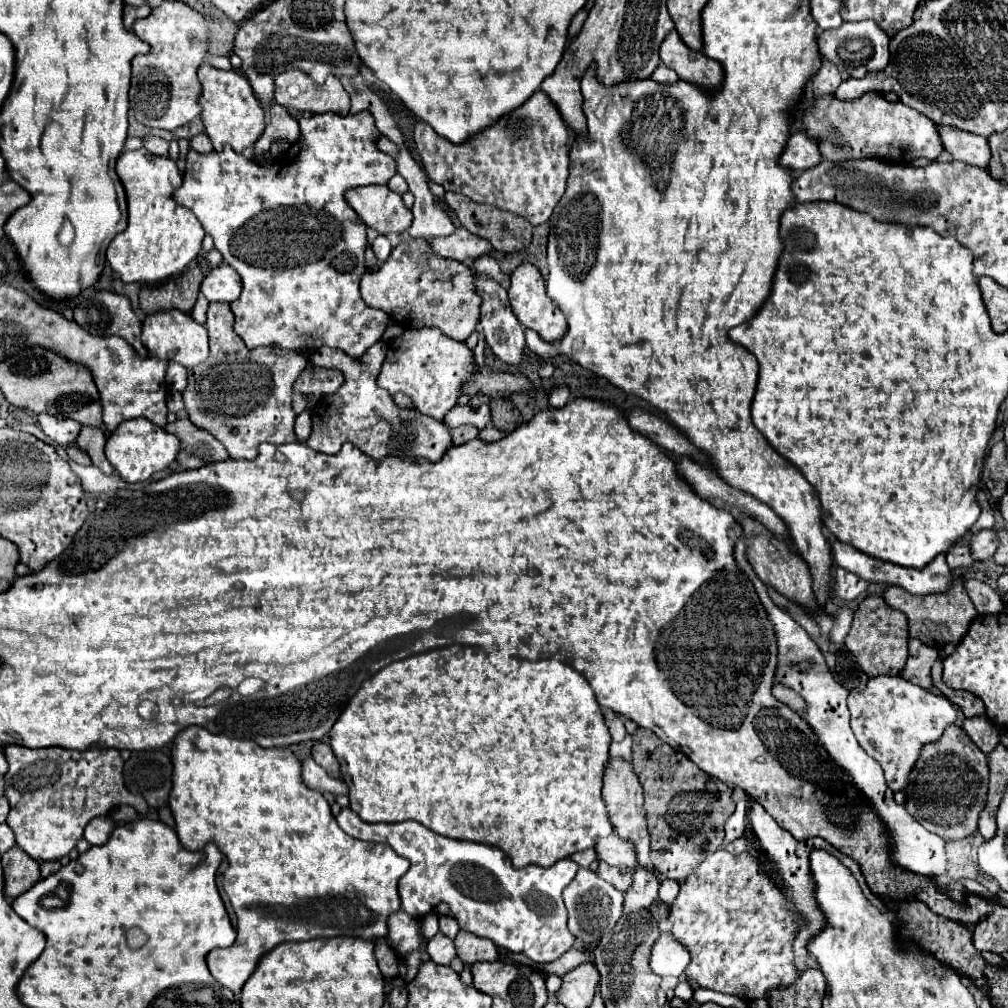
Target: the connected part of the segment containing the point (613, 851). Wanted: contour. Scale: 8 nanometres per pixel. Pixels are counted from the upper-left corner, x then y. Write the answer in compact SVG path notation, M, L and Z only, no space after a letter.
M608 836L608 838L600 838L594 844L594 850L598 854L598 858L610 866L628 866L628 868L636 868L636 854L630 842L620 840L618 836Z

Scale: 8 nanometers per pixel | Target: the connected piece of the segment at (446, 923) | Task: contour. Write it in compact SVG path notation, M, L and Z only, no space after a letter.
M440 916L440 932L442 934L446 934L448 938L456 938L456 934L458 934L458 924L456 924L456 920L452 918L452 916Z

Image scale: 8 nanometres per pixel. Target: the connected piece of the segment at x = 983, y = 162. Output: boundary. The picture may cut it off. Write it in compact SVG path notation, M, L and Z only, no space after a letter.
M940 126L940 138L942 138L942 146L946 152L952 154L954 160L972 164L972 166L980 166L980 168L988 168L990 166L990 146L988 140L958 128L950 128L950 126Z

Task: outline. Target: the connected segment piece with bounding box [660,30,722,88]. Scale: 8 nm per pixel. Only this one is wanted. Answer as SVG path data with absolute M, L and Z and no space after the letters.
M676 30L664 38L660 46L660 60L664 66L672 68L680 80L698 84L702 88L718 88L722 82L720 62L706 58L702 52L690 50Z

